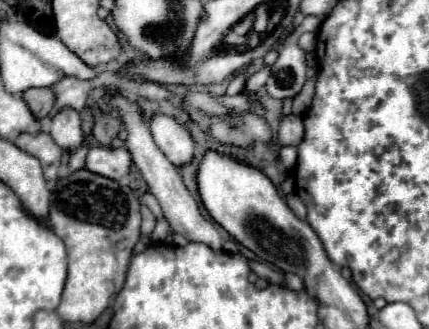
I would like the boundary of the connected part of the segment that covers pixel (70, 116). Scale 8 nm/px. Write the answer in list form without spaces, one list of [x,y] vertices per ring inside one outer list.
[[[67,109],[53,117],[49,135],[63,151],[75,151],[83,145],[83,131],[81,131],[81,117],[77,111]]]

